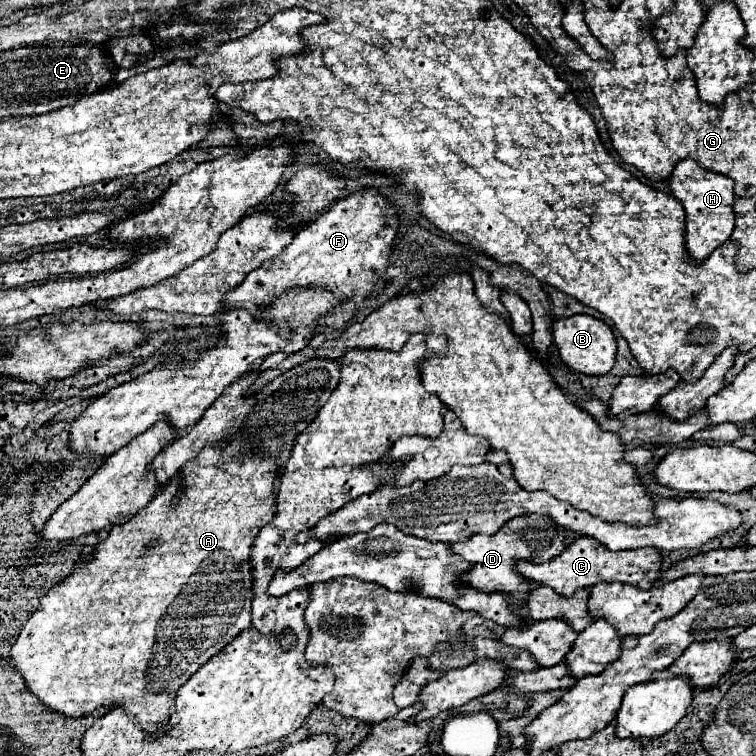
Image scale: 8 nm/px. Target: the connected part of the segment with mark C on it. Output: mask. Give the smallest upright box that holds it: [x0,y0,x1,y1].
[515,537,661,595]

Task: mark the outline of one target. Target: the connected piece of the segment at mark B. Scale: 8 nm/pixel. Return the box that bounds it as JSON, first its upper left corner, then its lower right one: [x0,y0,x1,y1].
[553,315,617,375]

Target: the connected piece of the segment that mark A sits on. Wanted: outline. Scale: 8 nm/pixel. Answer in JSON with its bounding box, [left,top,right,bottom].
[9,447,277,733]

